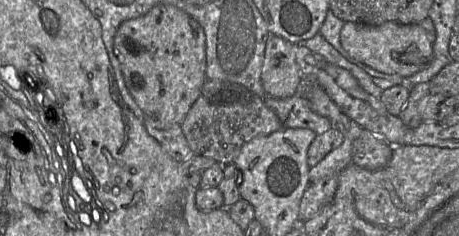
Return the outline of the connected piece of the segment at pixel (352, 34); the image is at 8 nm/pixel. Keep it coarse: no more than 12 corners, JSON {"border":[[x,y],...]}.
{"border":[[348,21],[353,58],[402,77],[427,68],[433,43],[420,23]]}

